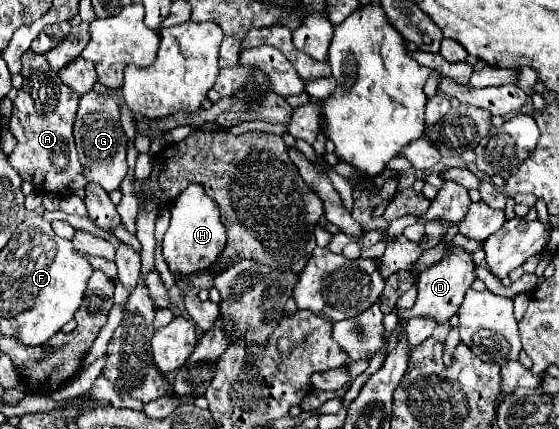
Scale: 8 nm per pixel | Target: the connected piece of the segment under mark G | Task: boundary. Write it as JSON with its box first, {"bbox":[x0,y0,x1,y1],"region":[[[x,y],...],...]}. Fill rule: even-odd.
{"bbox":[73,91,127,191],"region":[[[89,91],[79,101],[79,111],[73,125],[73,135],[79,151],[79,161],[83,165],[83,175],[87,181],[97,181],[103,189],[113,191],[119,189],[119,183],[123,181],[127,173],[127,137],[119,123],[119,105],[109,93],[97,93]]]}

